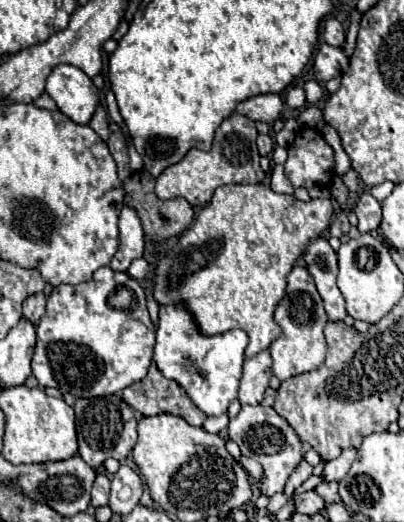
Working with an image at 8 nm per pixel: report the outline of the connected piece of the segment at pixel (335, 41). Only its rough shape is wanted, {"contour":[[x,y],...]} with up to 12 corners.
{"contour":[[335,18],[325,20],[321,38],[331,46],[345,44],[345,30]]}

